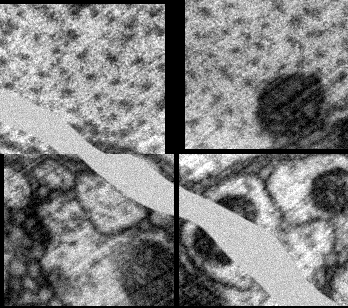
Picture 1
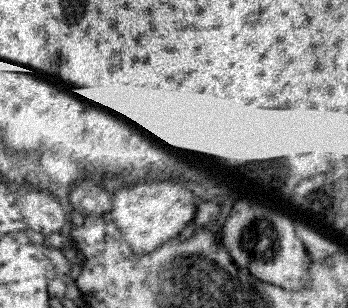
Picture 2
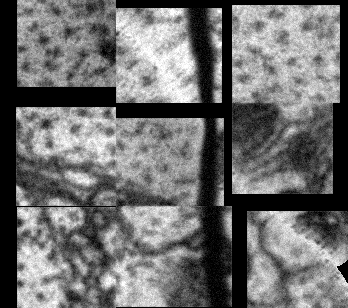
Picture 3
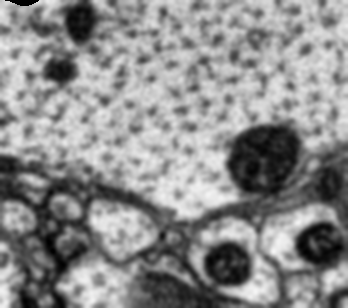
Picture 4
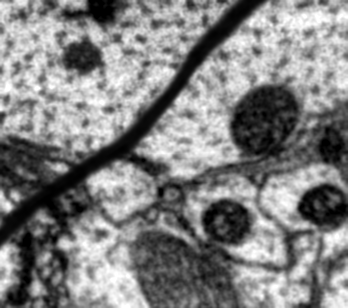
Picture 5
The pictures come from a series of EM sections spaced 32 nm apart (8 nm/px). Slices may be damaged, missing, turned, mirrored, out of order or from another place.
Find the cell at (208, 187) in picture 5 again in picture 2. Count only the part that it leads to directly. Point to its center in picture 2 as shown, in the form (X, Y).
(261, 233)

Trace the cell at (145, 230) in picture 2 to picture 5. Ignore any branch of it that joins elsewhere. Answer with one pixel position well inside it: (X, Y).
(121, 188)

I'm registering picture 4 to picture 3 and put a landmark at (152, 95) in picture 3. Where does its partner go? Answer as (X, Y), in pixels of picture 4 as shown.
(127, 97)

